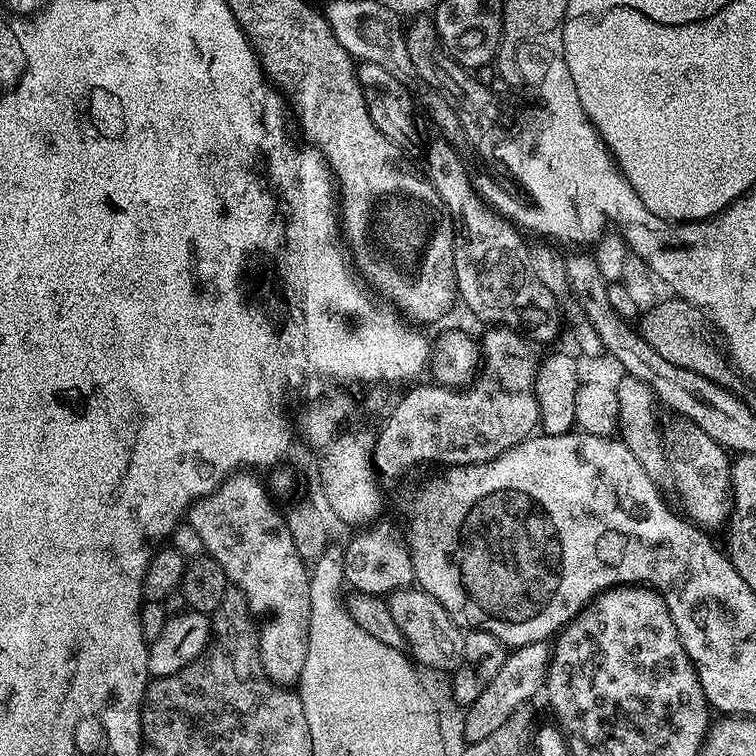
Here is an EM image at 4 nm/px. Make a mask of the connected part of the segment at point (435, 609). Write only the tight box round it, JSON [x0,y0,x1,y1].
[387,586,464,674]

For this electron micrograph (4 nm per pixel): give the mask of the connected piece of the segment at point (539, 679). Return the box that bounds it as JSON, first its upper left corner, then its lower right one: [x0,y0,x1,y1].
[463,640,553,744]

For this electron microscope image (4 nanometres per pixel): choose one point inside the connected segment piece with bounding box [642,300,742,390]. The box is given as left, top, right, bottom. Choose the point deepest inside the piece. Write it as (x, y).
(683, 334)

